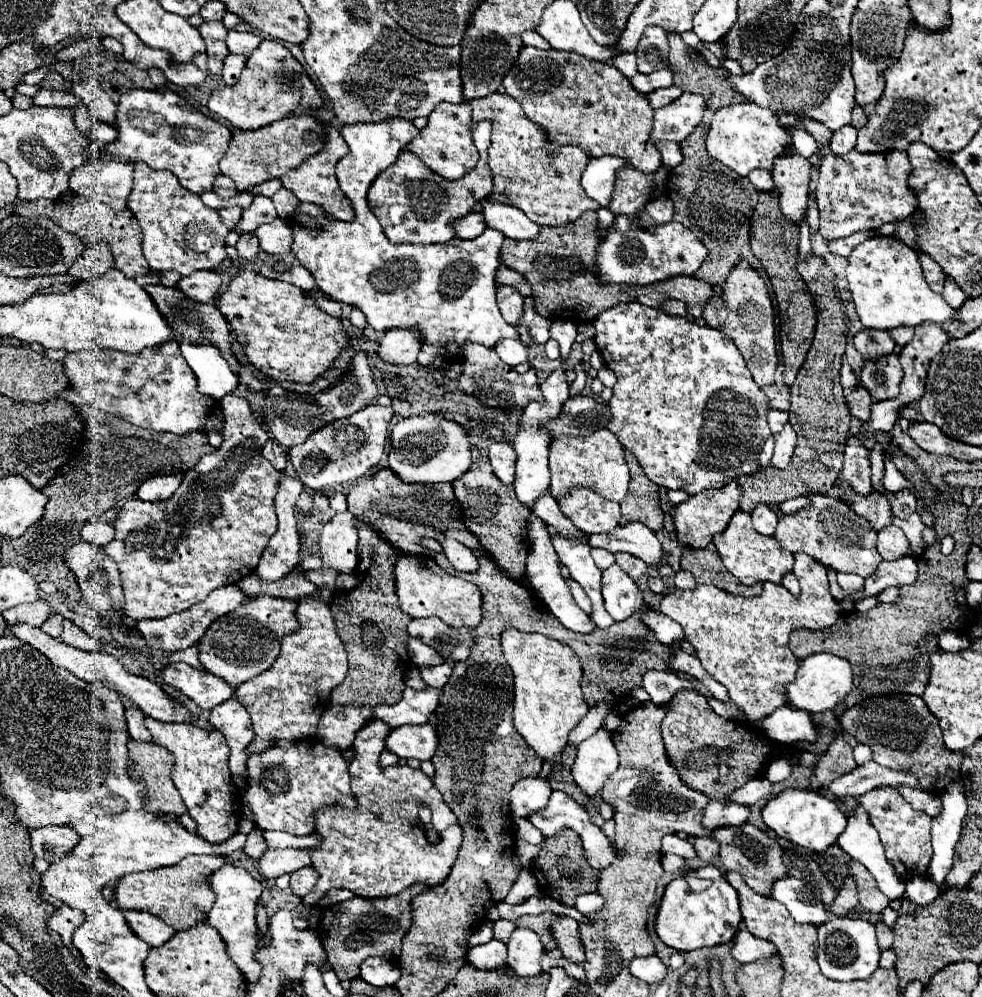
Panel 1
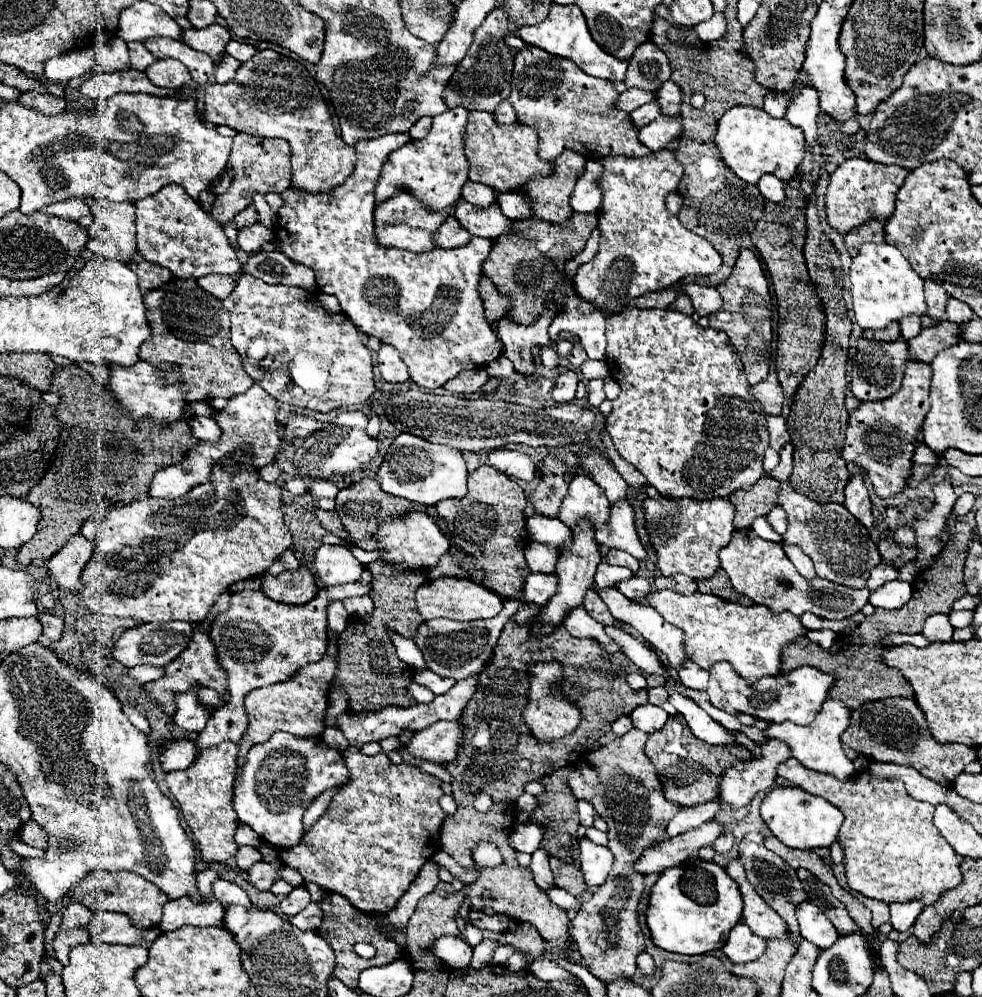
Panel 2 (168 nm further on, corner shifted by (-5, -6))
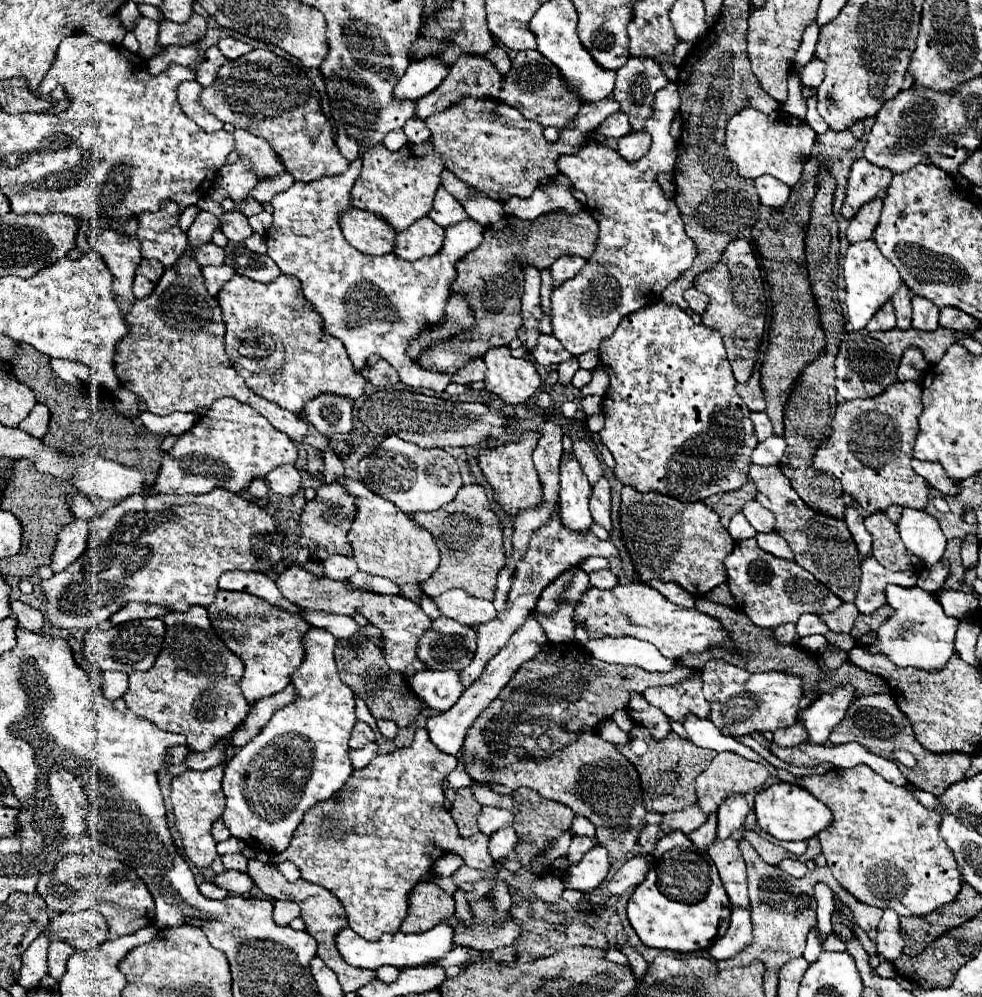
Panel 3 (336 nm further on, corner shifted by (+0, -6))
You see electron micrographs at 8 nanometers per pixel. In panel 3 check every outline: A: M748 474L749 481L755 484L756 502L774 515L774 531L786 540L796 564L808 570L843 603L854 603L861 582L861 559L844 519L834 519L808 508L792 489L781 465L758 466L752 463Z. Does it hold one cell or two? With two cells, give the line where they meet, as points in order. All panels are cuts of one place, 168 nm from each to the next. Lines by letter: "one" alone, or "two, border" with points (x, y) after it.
A: one

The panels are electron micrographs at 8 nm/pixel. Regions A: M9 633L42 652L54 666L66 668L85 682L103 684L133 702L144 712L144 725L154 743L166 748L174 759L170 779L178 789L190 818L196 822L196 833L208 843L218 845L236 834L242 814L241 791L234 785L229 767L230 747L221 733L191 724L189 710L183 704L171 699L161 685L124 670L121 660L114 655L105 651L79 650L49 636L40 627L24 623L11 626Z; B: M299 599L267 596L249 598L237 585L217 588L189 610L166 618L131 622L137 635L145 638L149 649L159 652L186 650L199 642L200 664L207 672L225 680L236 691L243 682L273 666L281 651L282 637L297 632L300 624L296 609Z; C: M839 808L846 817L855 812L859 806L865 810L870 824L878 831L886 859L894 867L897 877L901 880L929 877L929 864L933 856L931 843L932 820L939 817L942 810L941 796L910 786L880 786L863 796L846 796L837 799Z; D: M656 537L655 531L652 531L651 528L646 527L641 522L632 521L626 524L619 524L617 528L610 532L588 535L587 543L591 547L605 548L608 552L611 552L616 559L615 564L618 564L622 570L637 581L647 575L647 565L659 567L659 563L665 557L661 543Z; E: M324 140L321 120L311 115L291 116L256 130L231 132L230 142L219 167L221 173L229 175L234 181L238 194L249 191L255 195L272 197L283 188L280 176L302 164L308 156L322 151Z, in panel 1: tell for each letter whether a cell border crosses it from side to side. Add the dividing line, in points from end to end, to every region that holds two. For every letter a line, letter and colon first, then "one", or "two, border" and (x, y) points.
A: two, border (145, 715), (162, 721), (187, 721), (189, 723)
B: two, border (249, 598), (245, 603), (241, 603), (231, 611), (220, 615), (205, 630), (199, 641)
C: two, border (897, 788), (916, 809), (924, 811), (932, 819)
D: two, border (613, 554), (617, 551), (628, 552), (641, 559), (646, 565)
E: two, border (279, 179), (266, 180), (255, 185), (249, 191)

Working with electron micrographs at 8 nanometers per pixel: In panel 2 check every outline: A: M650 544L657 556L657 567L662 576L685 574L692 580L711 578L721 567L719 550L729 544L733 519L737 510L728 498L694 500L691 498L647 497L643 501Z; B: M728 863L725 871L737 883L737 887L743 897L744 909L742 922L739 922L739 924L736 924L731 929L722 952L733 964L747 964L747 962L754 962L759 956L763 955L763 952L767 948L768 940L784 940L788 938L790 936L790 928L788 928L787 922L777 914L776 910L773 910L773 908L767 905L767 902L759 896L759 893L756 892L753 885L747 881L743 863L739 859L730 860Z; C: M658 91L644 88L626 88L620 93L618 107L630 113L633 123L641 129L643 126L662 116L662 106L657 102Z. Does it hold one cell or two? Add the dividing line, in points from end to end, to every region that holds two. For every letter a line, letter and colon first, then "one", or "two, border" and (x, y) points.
A: one
B: two, border (742, 922), (752, 933), (766, 941)
C: two, border (656, 99), (640, 105), (629, 112)

